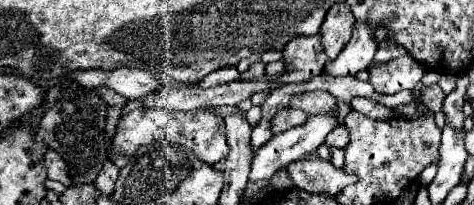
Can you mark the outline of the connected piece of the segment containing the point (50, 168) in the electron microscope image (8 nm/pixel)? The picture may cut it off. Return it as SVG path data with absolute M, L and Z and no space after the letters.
M48 150L44 156L44 166L50 180L58 180L64 186L72 186L72 178L68 178L68 168L66 168L66 162L60 158L60 154L56 154L54 150Z

